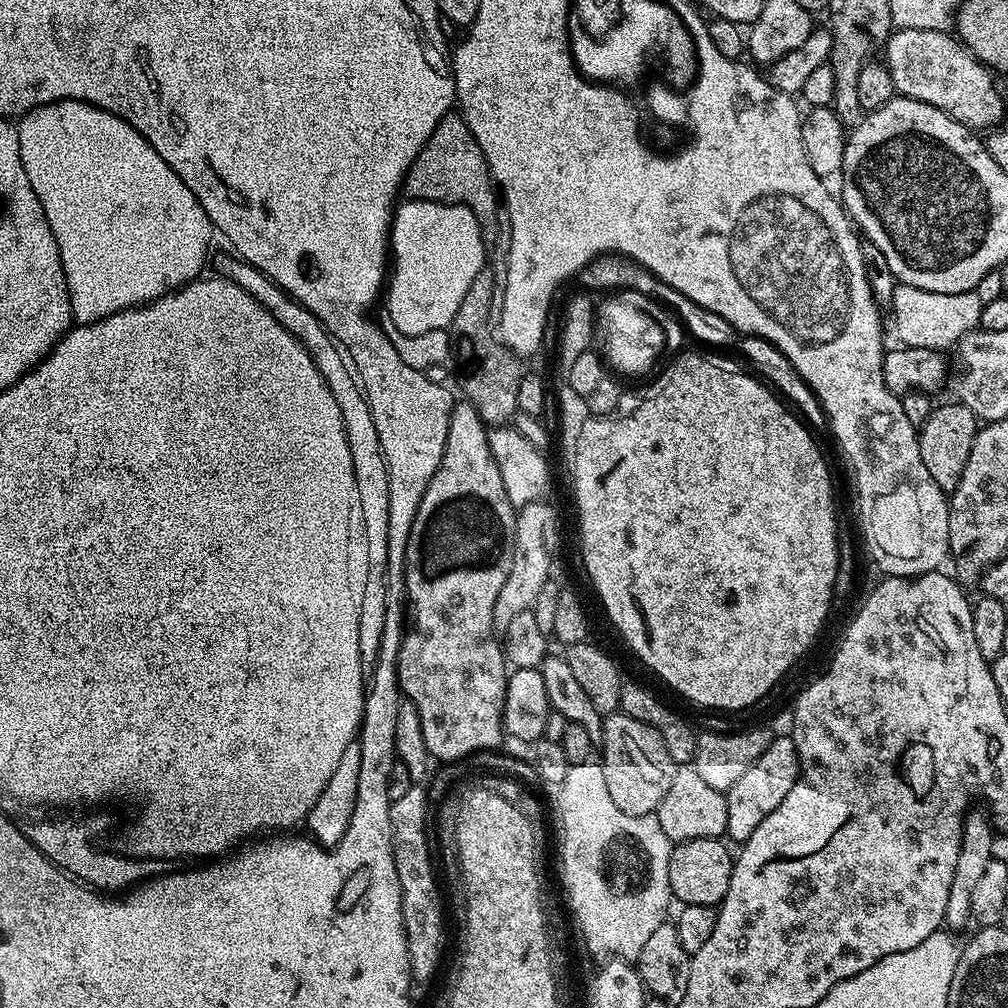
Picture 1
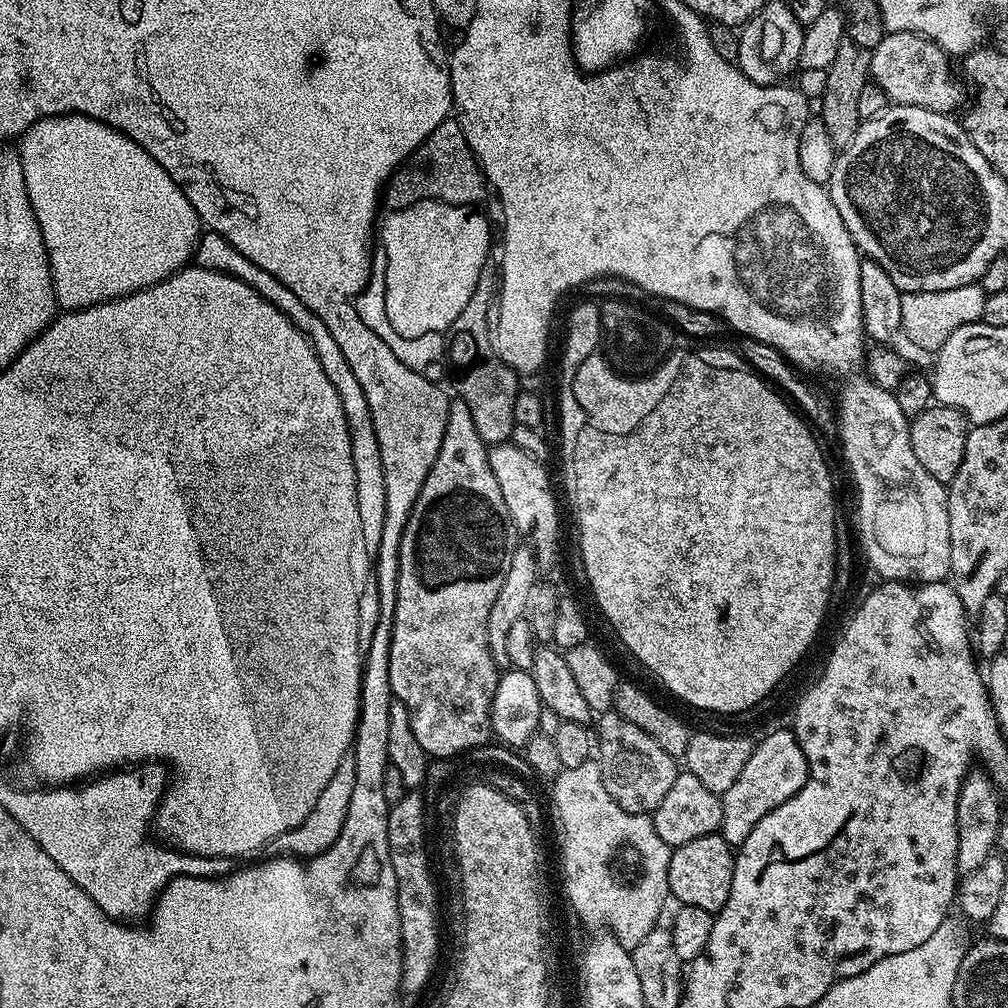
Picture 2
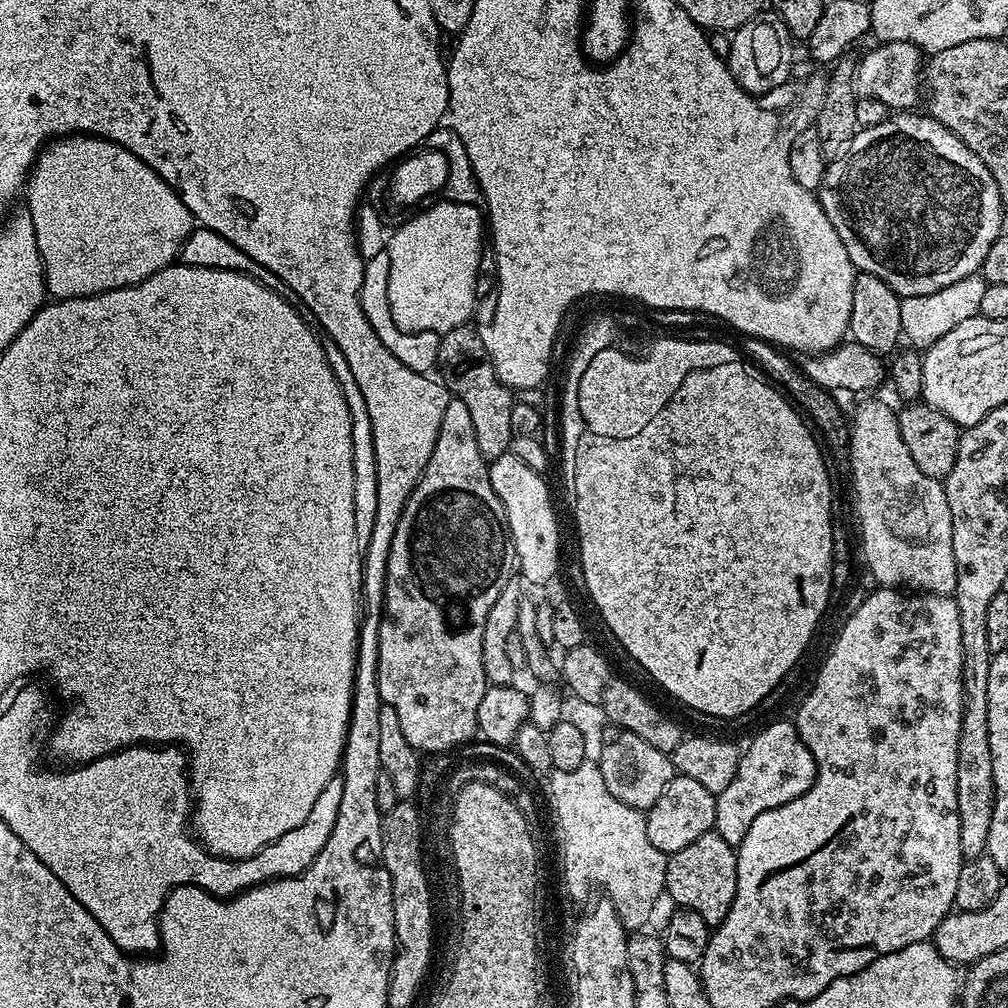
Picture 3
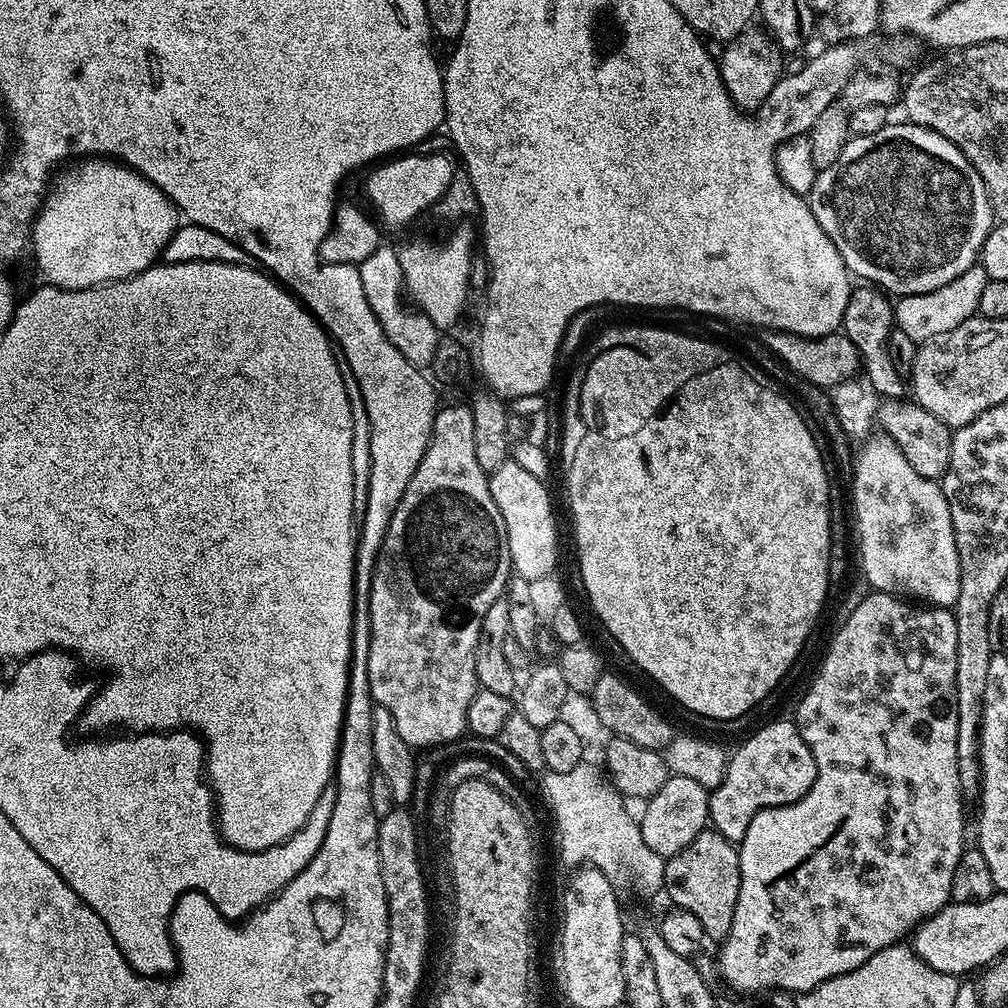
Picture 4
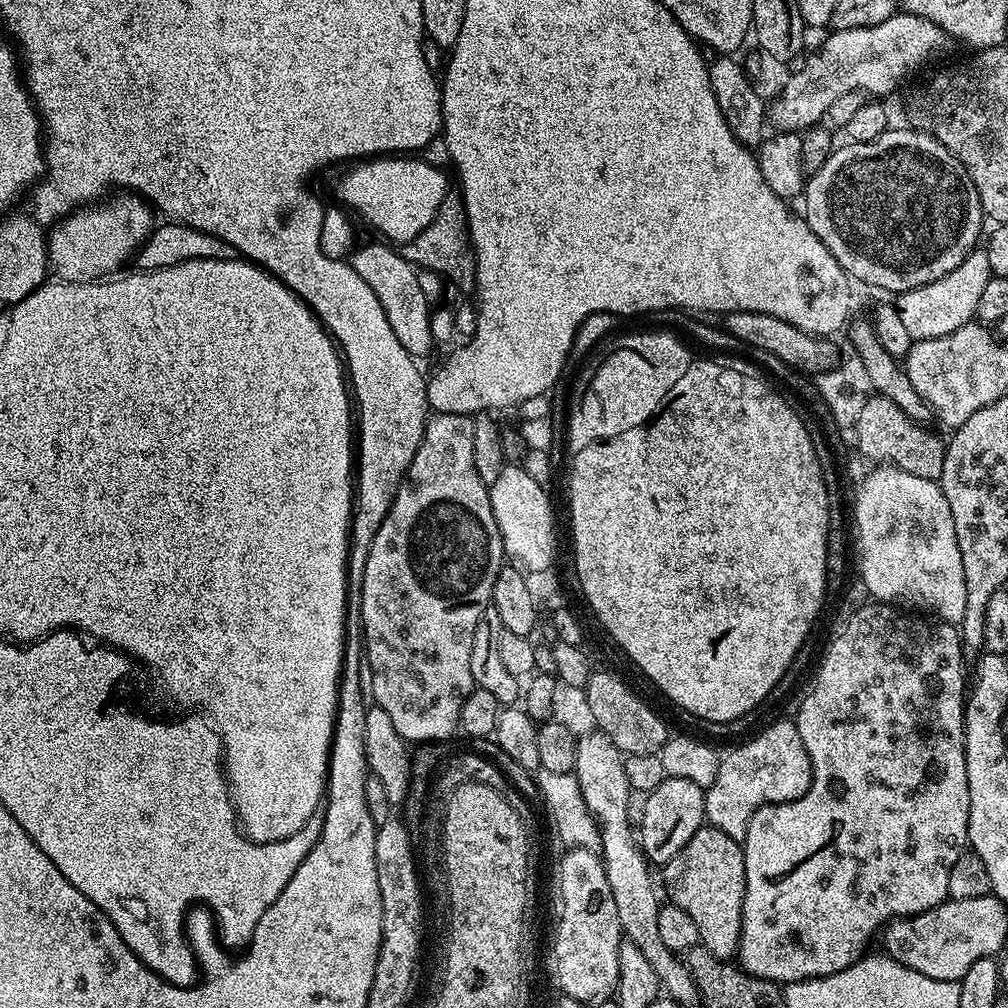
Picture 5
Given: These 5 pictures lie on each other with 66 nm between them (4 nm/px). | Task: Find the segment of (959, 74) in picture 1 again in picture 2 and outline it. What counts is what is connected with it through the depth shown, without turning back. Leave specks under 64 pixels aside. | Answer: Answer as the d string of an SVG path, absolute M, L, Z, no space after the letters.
M885 32L878 46L872 49L870 80L888 95L892 104L922 106L926 110L952 114L960 103L965 103L965 85L952 77L951 63L948 53L925 36L913 32Z

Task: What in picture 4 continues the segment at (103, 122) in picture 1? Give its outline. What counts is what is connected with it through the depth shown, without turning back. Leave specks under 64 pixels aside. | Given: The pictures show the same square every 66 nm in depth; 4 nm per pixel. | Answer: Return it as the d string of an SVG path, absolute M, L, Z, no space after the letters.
M88 158L83 161L81 168L76 168L40 205L39 212L36 213L36 221L32 223L32 238L30 241L31 255L36 255L36 268L44 275L43 283L53 288L60 288L64 292L70 290L86 290L87 288L96 288L99 284L113 284L119 280L125 280L131 276L137 276L139 272L145 272L153 264L161 259L166 242L174 235L176 229L182 223L180 211L176 205L169 200L168 195L158 186L151 184L141 172L136 172L132 168L127 168L111 158Z

